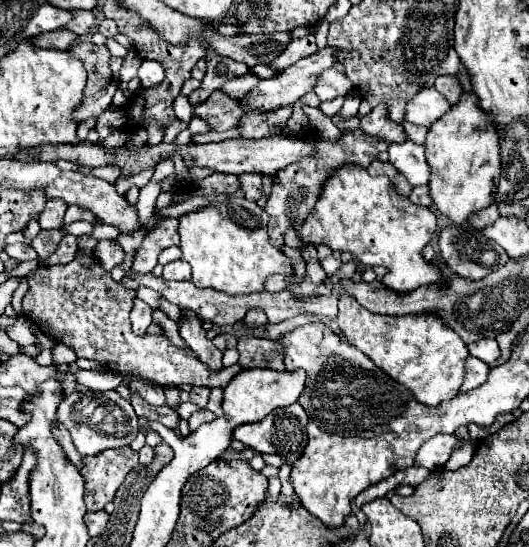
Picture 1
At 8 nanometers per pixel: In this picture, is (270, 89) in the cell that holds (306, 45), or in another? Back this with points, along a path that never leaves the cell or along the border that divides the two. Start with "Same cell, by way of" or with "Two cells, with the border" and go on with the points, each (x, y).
Two cells, with the border (276, 73), (286, 70), (295, 62), (301, 61), (301, 58), (309, 57), (311, 54), (317, 52), (318, 49)

